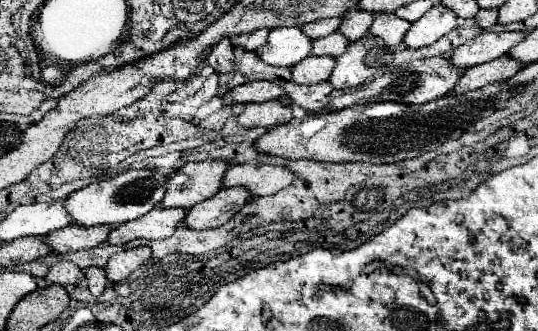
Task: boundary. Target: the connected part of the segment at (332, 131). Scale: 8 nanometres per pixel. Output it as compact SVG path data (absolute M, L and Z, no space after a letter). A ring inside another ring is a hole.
M494 83L476 89L466 95L440 97L424 105L402 103L366 103L352 105L342 111L306 115L304 119L292 119L284 125L268 129L256 143L256 151L264 155L278 155L284 159L314 159L332 163L398 163L418 157L426 151L434 151L450 139L458 139L472 123L484 115L492 115L496 109L506 107L514 89L506 89L504 83Z

